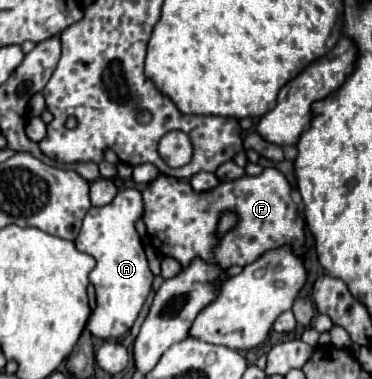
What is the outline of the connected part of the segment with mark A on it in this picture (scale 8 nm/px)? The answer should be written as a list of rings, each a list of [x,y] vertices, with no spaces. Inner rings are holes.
[[[131,188],[121,190],[107,206],[91,208],[85,214],[81,232],[75,238],[75,248],[97,260],[97,266],[89,274],[89,282],[95,286],[97,306],[89,316],[87,328],[103,340],[117,340],[131,330],[153,284],[153,274],[135,230],[135,220],[141,218],[141,212],[141,192]]]

